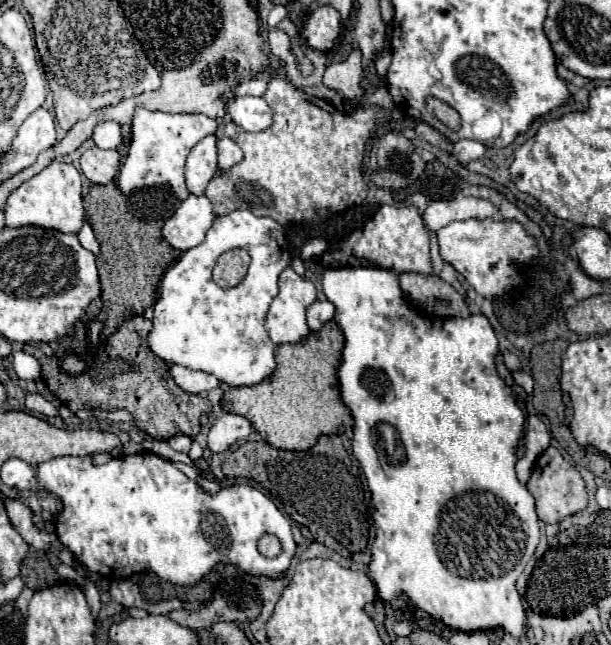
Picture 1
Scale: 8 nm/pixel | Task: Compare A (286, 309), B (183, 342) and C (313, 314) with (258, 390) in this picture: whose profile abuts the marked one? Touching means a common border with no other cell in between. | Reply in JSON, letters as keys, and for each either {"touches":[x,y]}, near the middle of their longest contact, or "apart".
{"A":{"touches":[294,342]},"B":{"touches":[263,379]},"C":{"touches":[322,326]}}

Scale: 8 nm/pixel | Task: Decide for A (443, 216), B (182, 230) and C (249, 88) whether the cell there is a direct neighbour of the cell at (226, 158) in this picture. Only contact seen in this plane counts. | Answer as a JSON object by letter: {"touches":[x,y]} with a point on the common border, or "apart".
{"A":"apart","B":"apart","C":"apart"}

